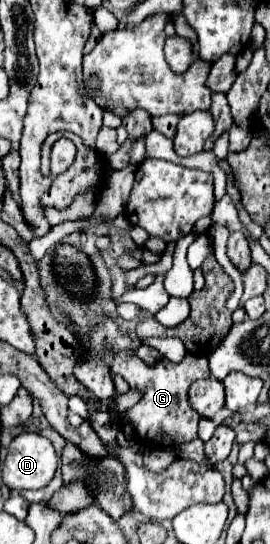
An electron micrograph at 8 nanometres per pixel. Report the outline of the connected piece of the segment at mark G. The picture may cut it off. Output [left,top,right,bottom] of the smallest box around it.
[114,349,210,447]

